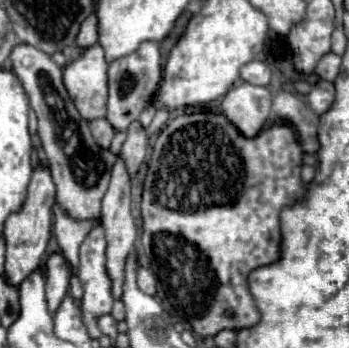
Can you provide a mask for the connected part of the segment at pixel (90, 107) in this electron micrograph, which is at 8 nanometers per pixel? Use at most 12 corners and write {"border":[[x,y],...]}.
{"border":[[100,45],[64,67],[86,121],[106,115],[108,61]]}

